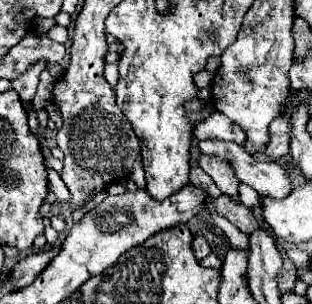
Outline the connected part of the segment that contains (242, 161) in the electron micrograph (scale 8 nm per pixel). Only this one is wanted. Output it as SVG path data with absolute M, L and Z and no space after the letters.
M202 140L198 142L198 148L202 154L226 160L232 166L236 178L252 186L262 196L284 198L292 190L290 178L280 164L268 162L268 160L260 162L254 156L250 156L240 144L230 144L220 140Z

